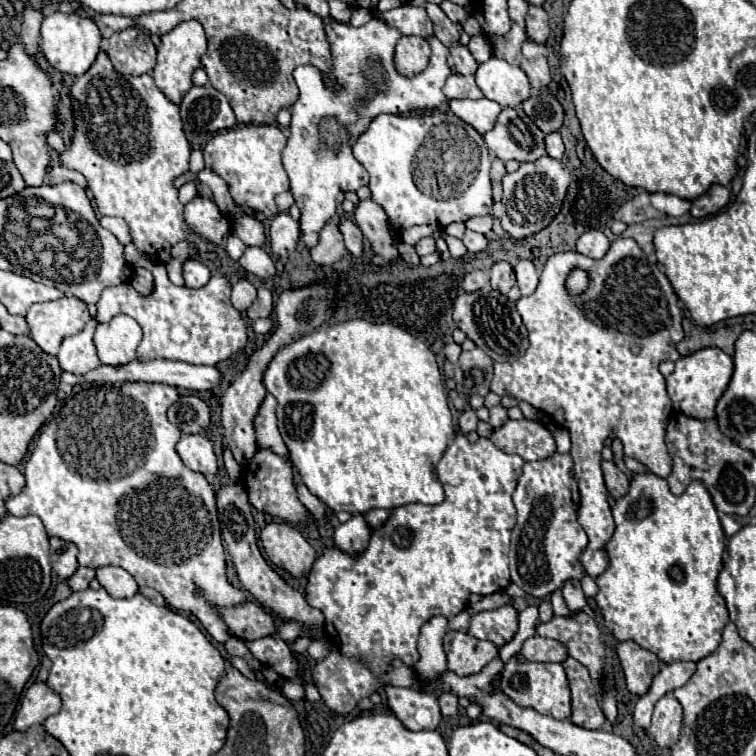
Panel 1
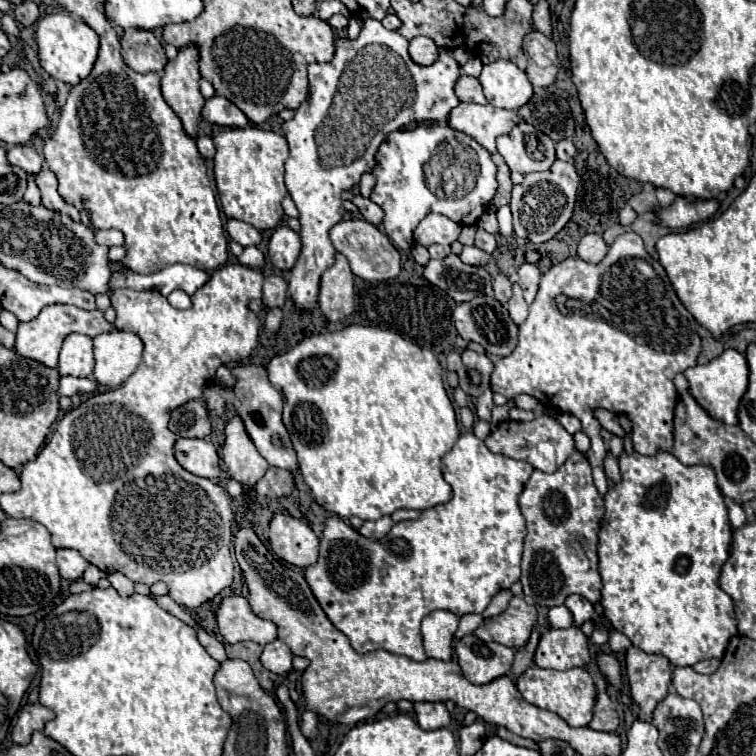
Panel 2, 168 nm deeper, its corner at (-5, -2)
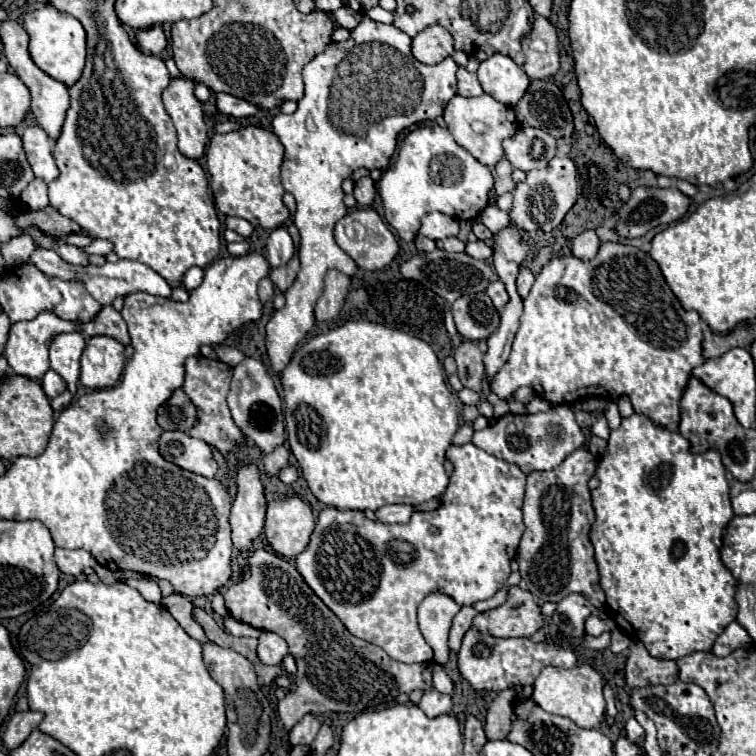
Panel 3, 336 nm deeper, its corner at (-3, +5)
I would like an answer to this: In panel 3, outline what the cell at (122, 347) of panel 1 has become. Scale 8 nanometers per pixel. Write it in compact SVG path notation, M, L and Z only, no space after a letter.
M88 338L80 360L80 384L92 390L112 388L124 372L124 350L114 338Z

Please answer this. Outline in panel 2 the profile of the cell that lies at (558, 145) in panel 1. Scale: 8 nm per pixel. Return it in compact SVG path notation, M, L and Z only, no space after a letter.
M562 139L562 141L556 143L556 157L558 157L558 159L562 159L562 161L572 161L574 153L576 153L576 149L574 149L574 145L572 145L570 139Z

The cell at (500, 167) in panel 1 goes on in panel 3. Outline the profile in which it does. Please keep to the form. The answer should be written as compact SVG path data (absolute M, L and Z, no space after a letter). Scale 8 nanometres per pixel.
M502 158L498 162L498 166L494 168L494 188L496 188L498 196L502 196L506 192L512 192L516 188L516 184L512 180L512 170L514 168L512 168L512 164L506 158Z

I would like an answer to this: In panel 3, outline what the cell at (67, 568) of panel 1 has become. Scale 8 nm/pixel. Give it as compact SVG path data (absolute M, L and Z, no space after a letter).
M56 548L56 564L64 574L70 576L80 576L84 568L92 566L92 554L86 550L66 550L66 548Z

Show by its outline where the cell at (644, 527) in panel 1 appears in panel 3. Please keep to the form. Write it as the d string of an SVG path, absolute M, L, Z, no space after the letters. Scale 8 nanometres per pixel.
M632 414L630 418L622 418L620 428L610 432L606 452L600 456L596 472L594 472L600 484L598 484L598 488L592 490L592 504L594 504L596 520L594 520L592 530L590 530L590 540L592 540L594 550L596 550L600 586L606 592L606 604L608 604L610 616L616 620L616 624L628 636L644 642L646 650L654 658L662 658L662 660L678 660L678 658L688 656L688 654L698 652L698 650L710 650L714 646L716 638L724 632L724 628L730 622L736 620L736 614L738 614L738 606L734 602L736 580L734 580L732 572L722 564L720 546L718 546L718 544L722 544L722 532L724 532L726 524L734 518L734 510L732 510L730 494L728 494L728 482L726 482L726 468L720 460L720 454L714 448L708 448L702 454L692 454L690 446L692 444L678 430L672 432L664 426L658 426L656 422L652 422L650 418L646 418L642 414Z

